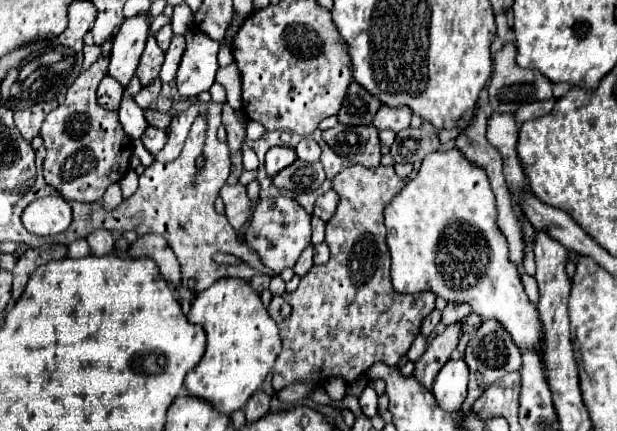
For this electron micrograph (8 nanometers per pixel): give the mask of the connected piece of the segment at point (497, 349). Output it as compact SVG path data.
M484 320L482 326L470 336L466 352L464 352L464 362L468 364L470 370L470 382L468 382L468 398L464 404L468 404L468 408L474 404L474 400L484 392L484 388L488 384L492 384L494 380L502 378L508 372L516 372L522 366L522 356L520 350L516 348L514 340L508 336L506 328L500 326L500 322L496 320Z

